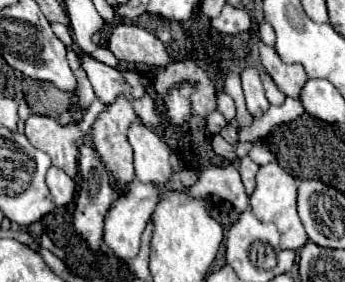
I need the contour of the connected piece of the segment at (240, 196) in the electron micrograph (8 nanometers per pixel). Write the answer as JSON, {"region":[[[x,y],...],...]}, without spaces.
{"region":[[[209,164],[203,172],[199,172],[199,178],[191,188],[193,188],[191,196],[195,198],[215,194],[231,202],[237,212],[249,208],[249,198],[241,184],[241,176],[233,164],[225,164],[225,166]]]}

